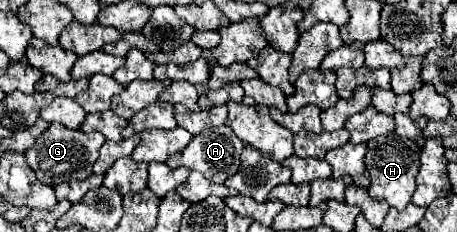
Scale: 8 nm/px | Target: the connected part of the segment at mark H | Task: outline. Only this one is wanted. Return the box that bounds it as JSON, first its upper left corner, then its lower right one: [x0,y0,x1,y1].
[365,132,421,210]

